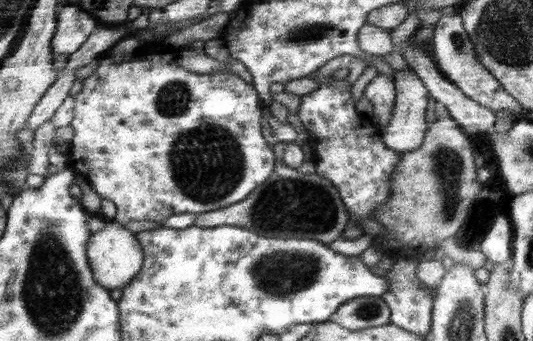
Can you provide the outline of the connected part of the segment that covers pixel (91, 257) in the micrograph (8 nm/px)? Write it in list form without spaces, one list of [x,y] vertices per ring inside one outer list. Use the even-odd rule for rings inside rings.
[[[109,220],[104,229],[92,236],[89,240],[87,255],[95,280],[104,288],[123,289],[127,284],[132,283],[137,274],[143,270],[144,253],[138,237],[114,220]]]

